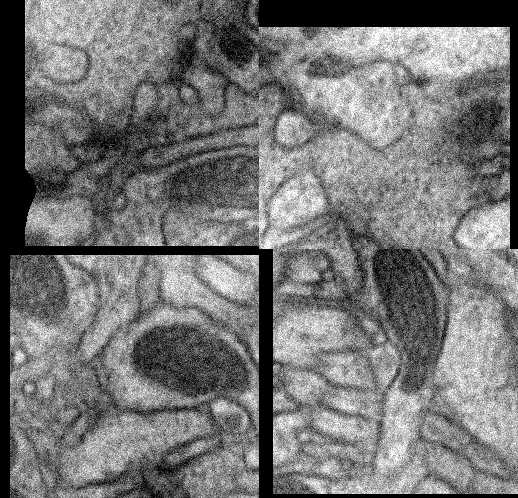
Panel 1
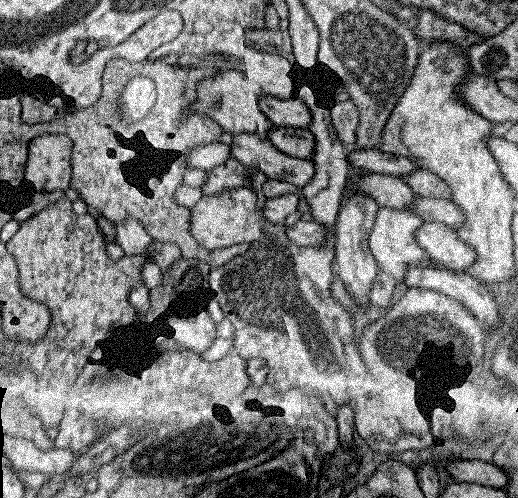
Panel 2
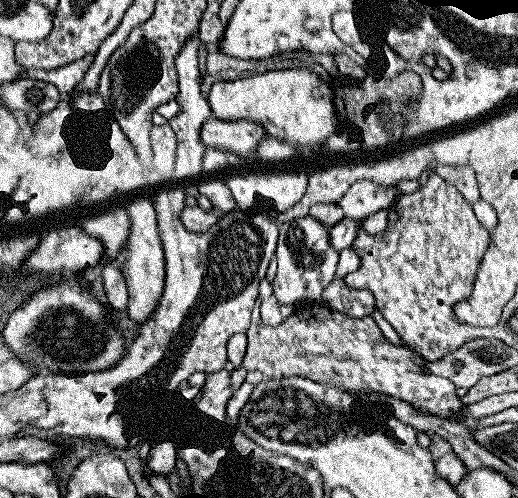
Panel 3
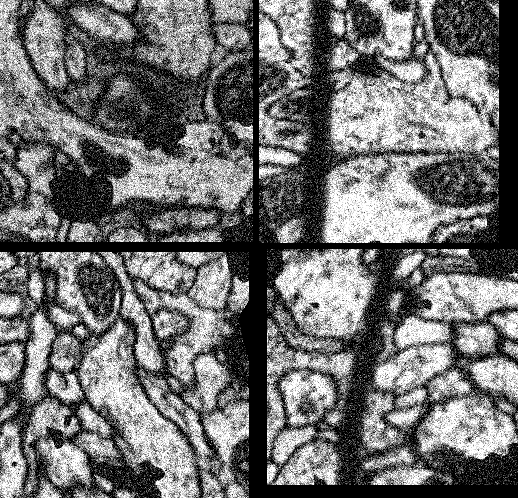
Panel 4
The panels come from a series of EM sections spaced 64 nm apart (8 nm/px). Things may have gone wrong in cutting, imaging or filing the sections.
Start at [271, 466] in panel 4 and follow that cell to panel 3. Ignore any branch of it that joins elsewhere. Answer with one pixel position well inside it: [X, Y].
[483, 213]

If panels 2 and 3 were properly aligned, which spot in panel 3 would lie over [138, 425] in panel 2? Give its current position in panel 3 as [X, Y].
[369, 391]

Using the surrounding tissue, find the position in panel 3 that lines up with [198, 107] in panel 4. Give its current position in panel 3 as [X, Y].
[2, 341]

